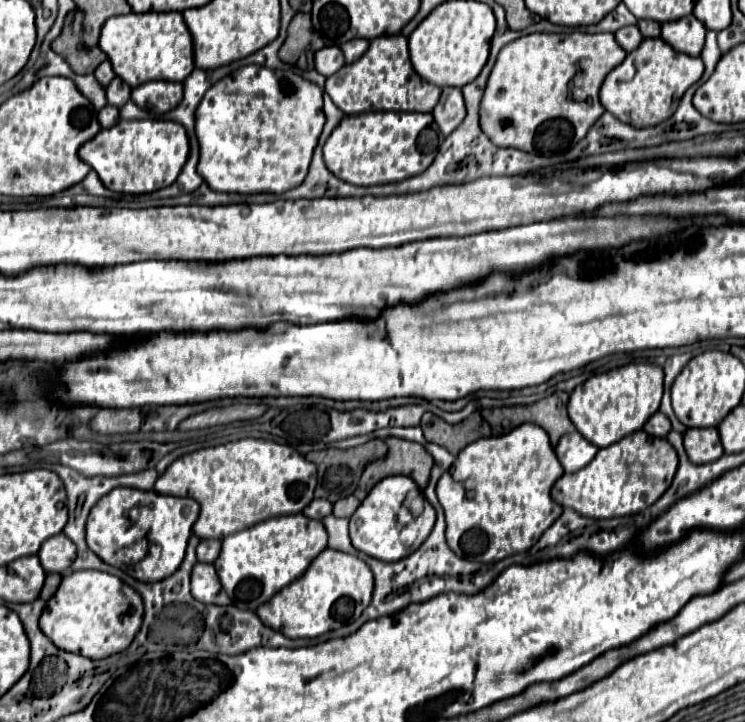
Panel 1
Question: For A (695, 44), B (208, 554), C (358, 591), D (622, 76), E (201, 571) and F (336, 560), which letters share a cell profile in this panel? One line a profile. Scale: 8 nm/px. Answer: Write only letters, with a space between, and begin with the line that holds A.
A
B
C F
D
E

